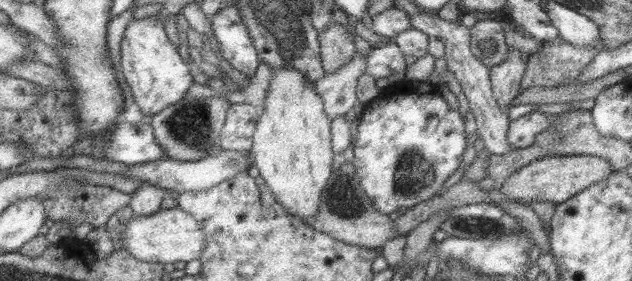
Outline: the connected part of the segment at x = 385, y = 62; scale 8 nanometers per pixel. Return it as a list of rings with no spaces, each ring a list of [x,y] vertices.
[[[393,42],[379,44],[379,47],[368,56],[368,73],[376,79],[388,79],[389,86],[406,80],[406,57]]]

